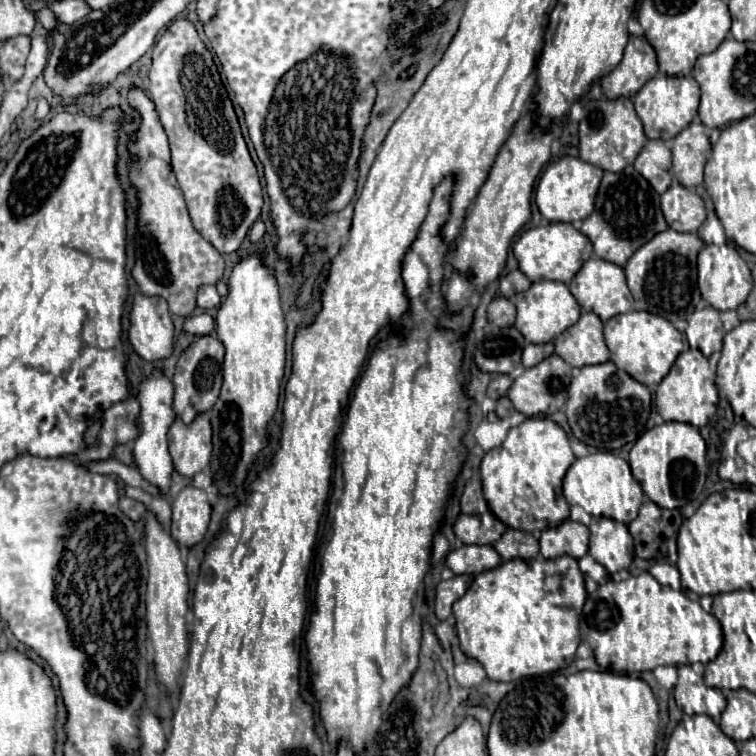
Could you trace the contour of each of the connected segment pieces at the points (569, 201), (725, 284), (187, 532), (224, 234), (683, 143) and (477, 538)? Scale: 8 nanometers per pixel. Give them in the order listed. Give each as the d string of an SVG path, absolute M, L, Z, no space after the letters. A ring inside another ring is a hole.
M563 156L551 162L541 174L537 190L535 190L535 202L537 202L539 212L549 222L571 222L571 224L581 222L593 212L595 194L597 194L601 178L603 178L603 170L589 162L583 162L581 158Z
M723 244L723 246L703 246L699 252L697 260L697 286L701 296L715 308L715 310L735 310L739 304L743 304L753 288L753 278L751 270L745 264L745 260L739 256L733 244Z
M187 486L173 500L171 536L183 548L193 548L199 544L207 532L211 516L211 506L207 502L205 490Z
M175 20L153 48L149 92L171 146L171 166L195 230L221 254L235 252L263 208L255 164L211 52L187 20Z
M691 122L673 140L673 176L685 186L695 188L703 182L703 166L711 156L711 142L705 134L705 126Z
M461 514L453 526L453 532L463 544L493 544L505 532L505 524L493 518L493 526L485 528L481 516Z

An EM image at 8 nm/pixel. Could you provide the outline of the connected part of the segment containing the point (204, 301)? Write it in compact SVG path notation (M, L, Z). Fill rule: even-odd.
M201 286L197 292L197 306L203 310L217 308L221 304L221 296L215 290L215 286Z

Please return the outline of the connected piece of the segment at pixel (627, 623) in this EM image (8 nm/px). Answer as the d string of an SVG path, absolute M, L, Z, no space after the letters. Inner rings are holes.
M655 562L647 572L615 582L615 594L611 594L615 606L605 606L605 610L585 610L583 606L581 637L593 648L601 670L643 672L663 664L683 666L713 660L723 644L719 620L679 592L680 573L673 564Z

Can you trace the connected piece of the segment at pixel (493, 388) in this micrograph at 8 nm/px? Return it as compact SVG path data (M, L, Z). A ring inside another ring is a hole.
M493 374L491 376L491 382L489 382L489 388L487 388L487 396L491 396L491 398L501 398L501 396L505 396L507 394L507 390L509 390L509 386L511 386L511 378L507 376L507 374Z

